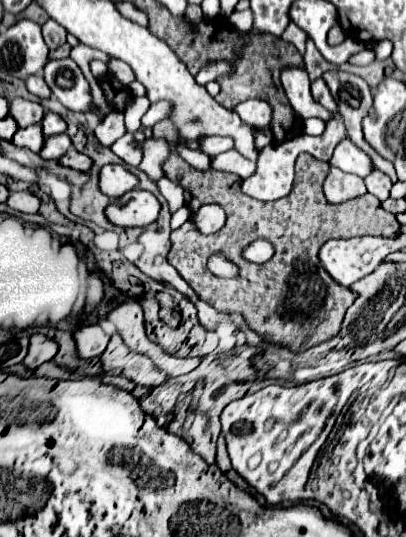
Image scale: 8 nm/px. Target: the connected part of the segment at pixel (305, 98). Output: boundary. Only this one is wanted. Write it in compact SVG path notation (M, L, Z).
M289 67L283 71L281 75L281 83L283 83L283 89L285 89L285 95L289 99L289 103L293 105L295 113L301 117L301 119L309 119L309 117L319 117L323 119L325 123L333 117L337 117L339 113L331 113L327 111L323 105L319 105L313 95L311 95L311 81L307 77L307 71L305 69L299 69L299 67Z

